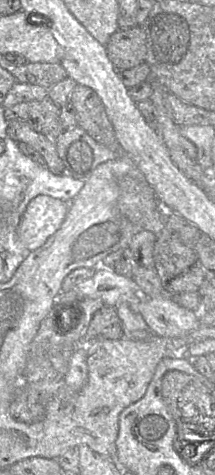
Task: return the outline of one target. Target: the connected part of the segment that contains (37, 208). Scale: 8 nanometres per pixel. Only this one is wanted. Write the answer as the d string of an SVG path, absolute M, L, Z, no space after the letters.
M38 195L27 205L17 233L22 244L31 252L37 250L62 225L69 204L49 195Z

